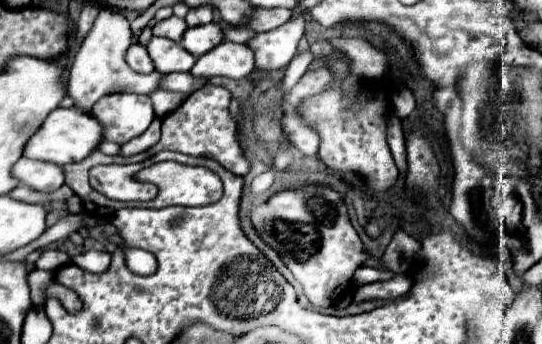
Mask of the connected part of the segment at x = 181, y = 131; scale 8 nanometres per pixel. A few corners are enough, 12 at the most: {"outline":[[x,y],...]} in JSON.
{"outline":[[212,84],[162,118],[160,150],[212,158],[248,172],[228,112],[230,92]]}

